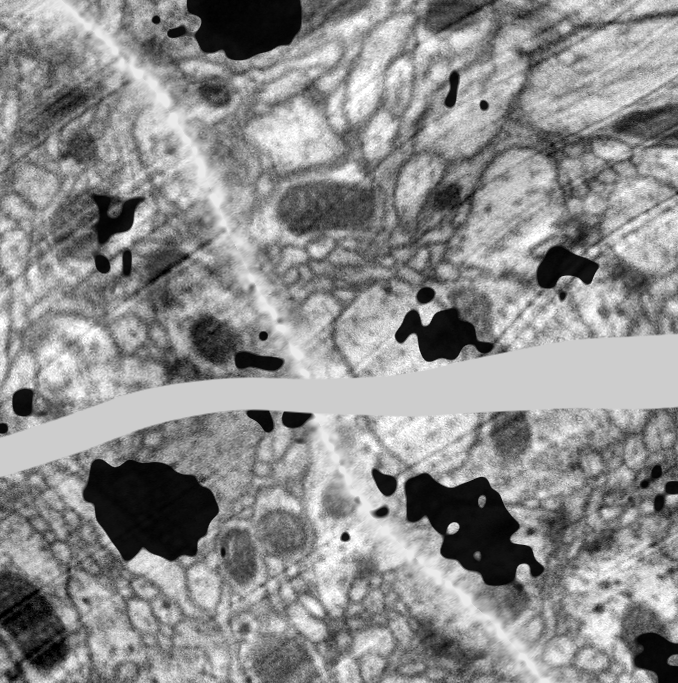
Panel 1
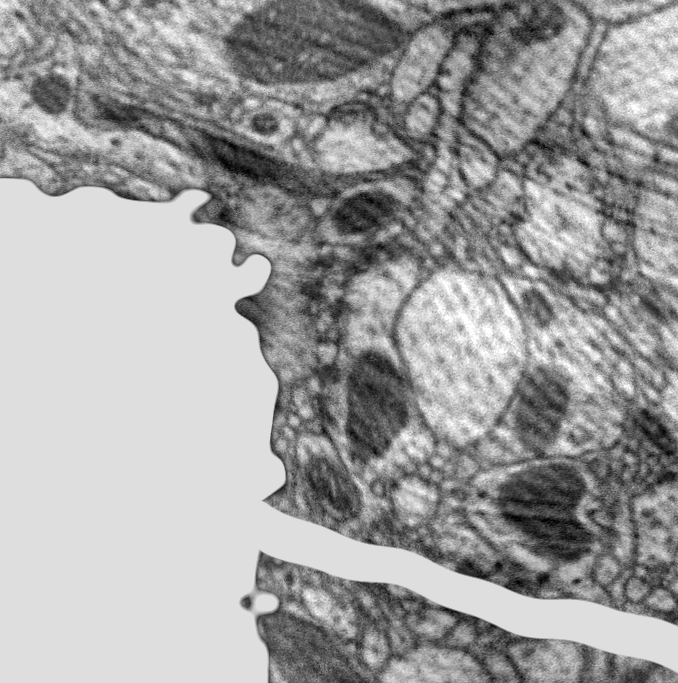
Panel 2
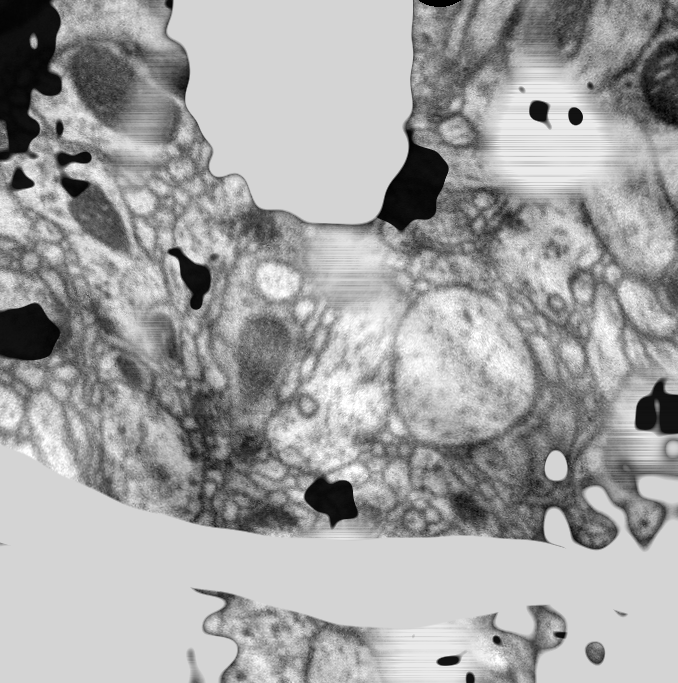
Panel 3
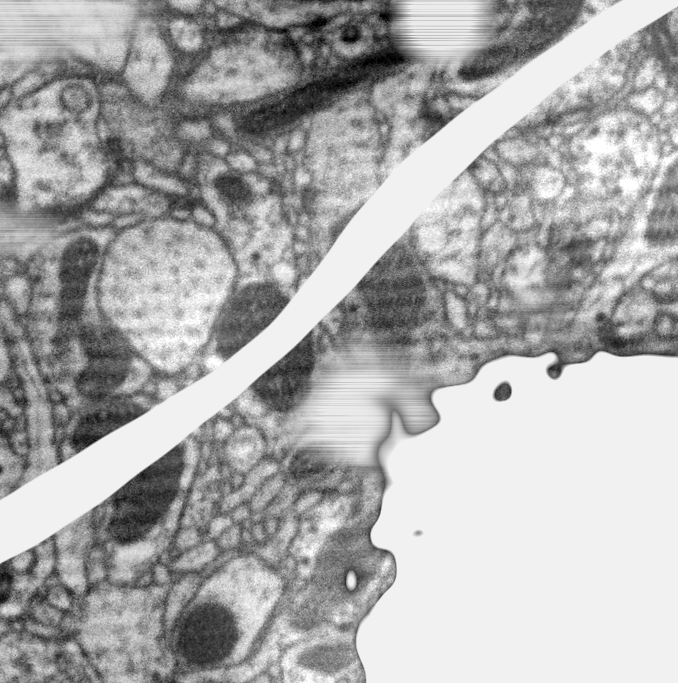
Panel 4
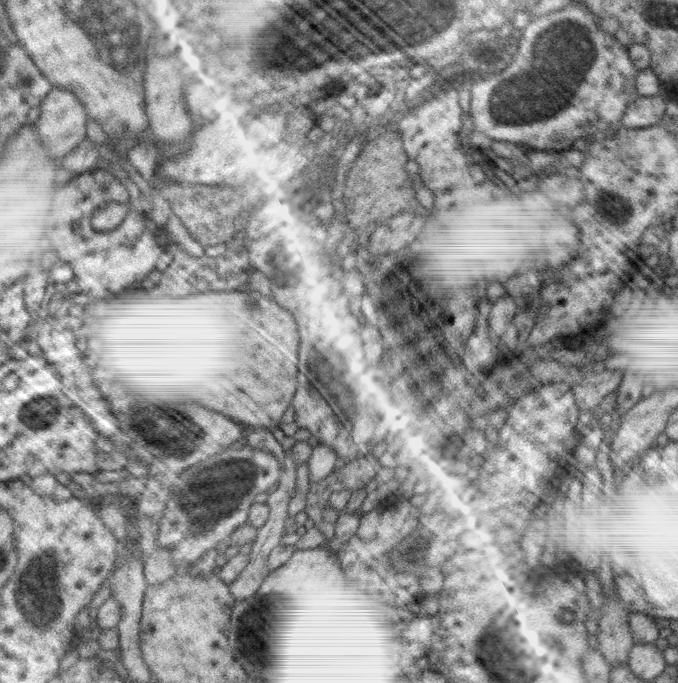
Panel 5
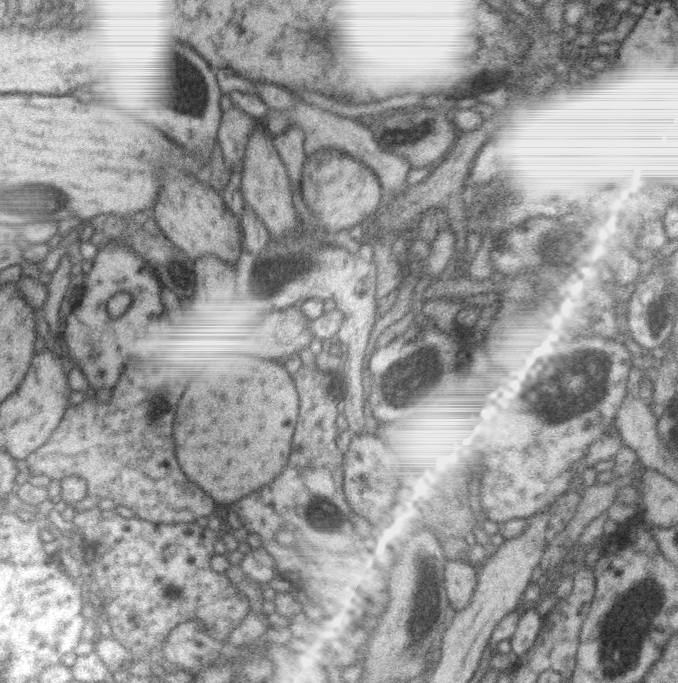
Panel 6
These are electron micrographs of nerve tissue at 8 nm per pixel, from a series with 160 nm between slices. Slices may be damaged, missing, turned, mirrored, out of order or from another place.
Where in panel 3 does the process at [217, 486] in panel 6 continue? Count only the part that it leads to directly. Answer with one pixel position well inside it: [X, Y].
[463, 366]

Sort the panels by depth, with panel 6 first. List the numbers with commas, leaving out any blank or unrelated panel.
6, 1, 2, 4, 5, 3

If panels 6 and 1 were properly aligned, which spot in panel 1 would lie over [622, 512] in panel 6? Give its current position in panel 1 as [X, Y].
[29, 525]

